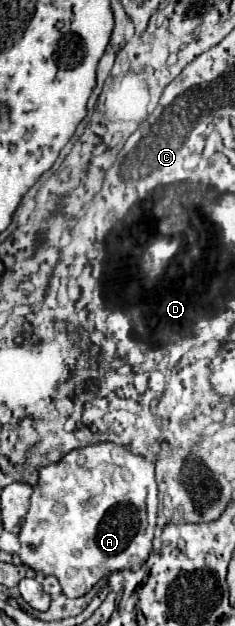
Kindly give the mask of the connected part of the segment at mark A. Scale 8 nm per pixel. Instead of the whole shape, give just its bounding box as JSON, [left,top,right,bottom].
[18,443,156,597]

